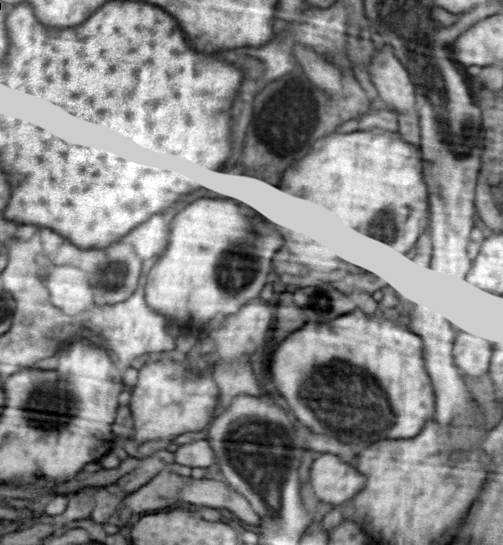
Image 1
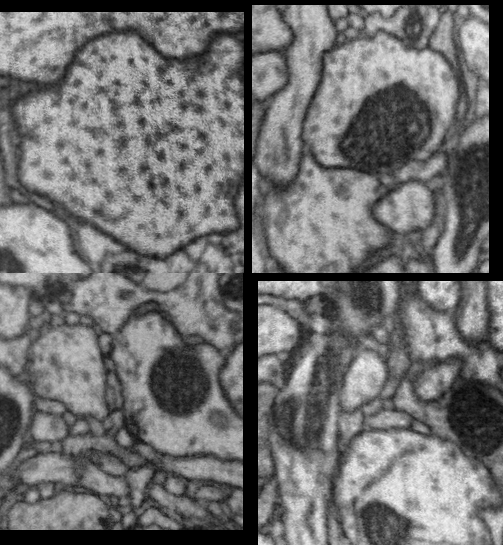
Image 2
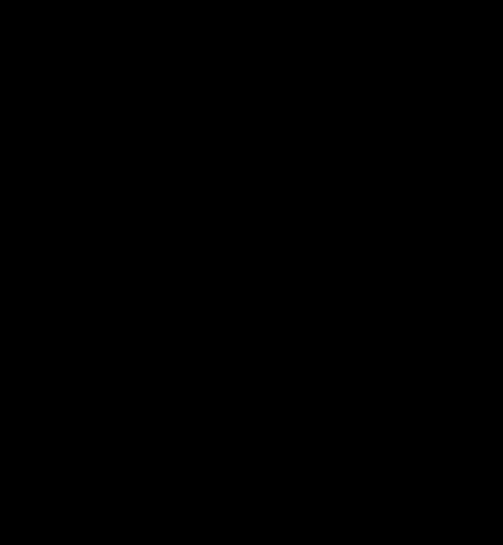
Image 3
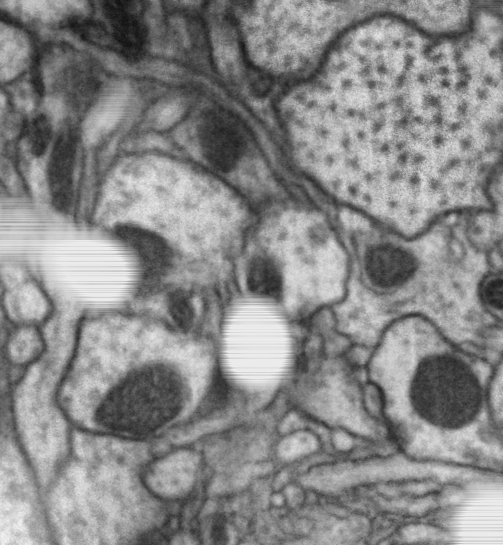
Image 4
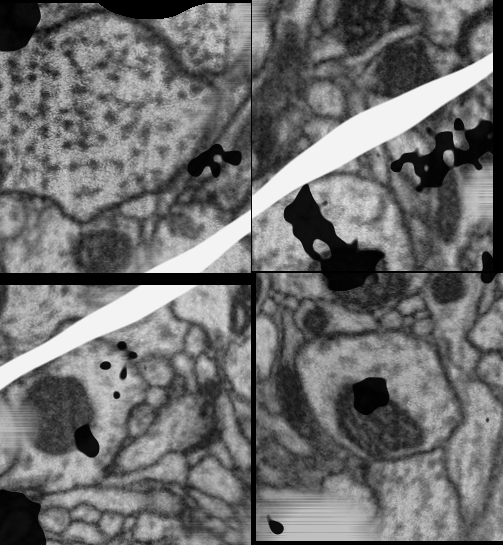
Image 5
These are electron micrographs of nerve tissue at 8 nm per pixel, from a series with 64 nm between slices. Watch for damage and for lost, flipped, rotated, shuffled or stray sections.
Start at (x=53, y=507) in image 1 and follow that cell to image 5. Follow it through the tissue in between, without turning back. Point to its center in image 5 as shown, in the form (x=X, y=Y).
(x=56, y=521)

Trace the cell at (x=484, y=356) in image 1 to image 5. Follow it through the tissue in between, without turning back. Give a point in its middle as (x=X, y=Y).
(x=494, y=370)

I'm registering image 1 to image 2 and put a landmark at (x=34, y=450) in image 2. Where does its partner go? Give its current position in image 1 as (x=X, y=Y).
(x=209, y=475)

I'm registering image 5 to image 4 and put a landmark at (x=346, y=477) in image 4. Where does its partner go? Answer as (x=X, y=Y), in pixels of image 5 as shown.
(x=159, y=506)

